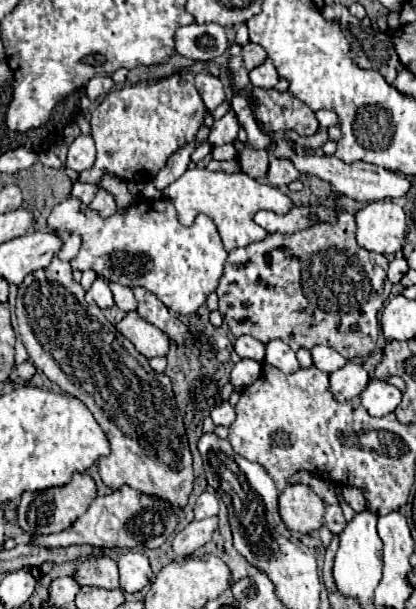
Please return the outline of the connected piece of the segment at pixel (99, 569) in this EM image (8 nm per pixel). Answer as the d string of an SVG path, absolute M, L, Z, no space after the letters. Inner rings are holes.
M89 556L81 560L73 572L73 580L79 586L97 586L105 590L119 588L117 576L117 562L109 556Z

